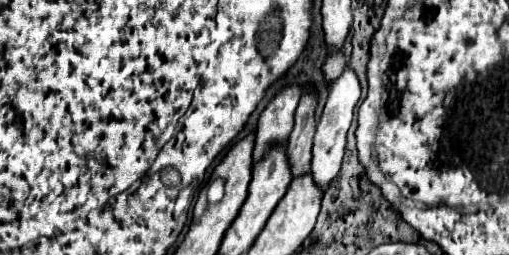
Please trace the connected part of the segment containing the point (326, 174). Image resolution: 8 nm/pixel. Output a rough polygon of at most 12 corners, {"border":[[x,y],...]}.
{"border":[[347,67],[331,85],[313,137],[321,193],[341,171],[361,87]]}

